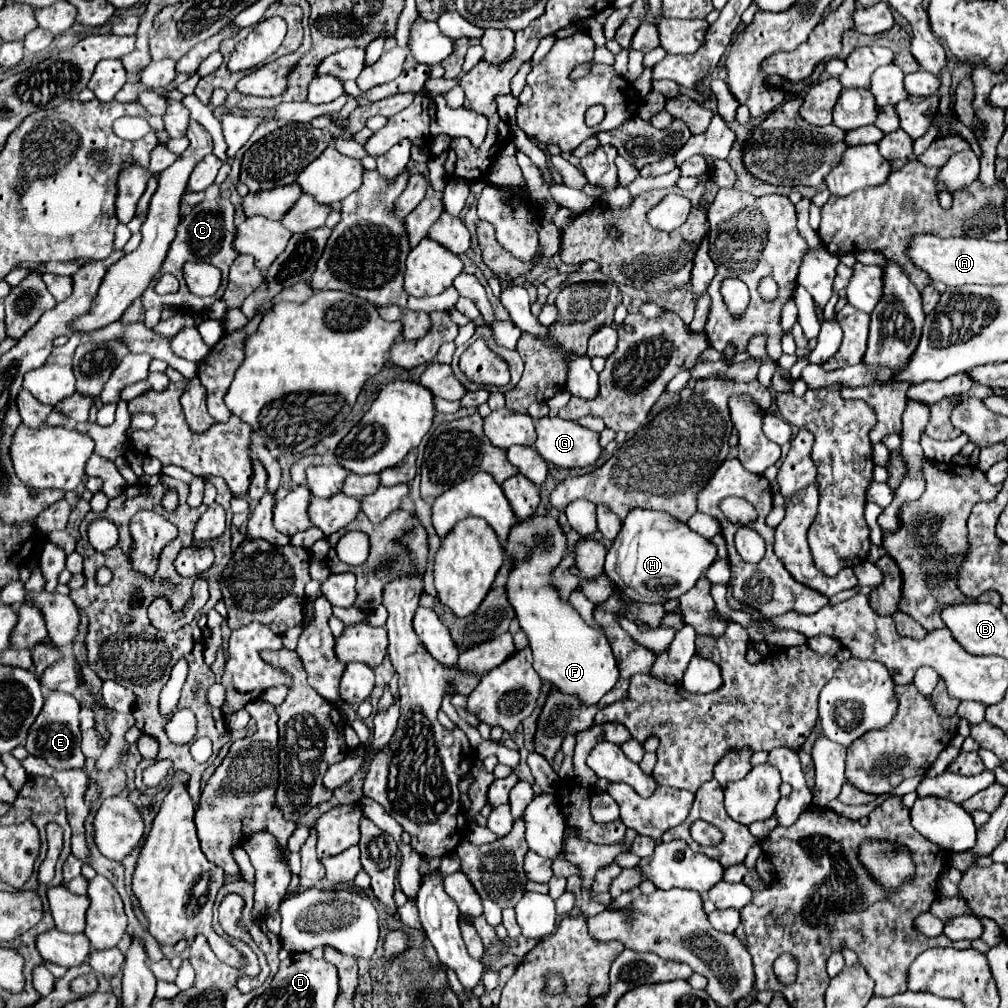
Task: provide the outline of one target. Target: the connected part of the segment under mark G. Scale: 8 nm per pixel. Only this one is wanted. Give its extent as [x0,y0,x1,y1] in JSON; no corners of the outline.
[535,418,603,468]

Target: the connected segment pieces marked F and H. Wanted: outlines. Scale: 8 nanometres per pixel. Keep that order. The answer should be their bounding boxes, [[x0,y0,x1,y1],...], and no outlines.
[[507,516,619,706],[605,508,715,604]]

